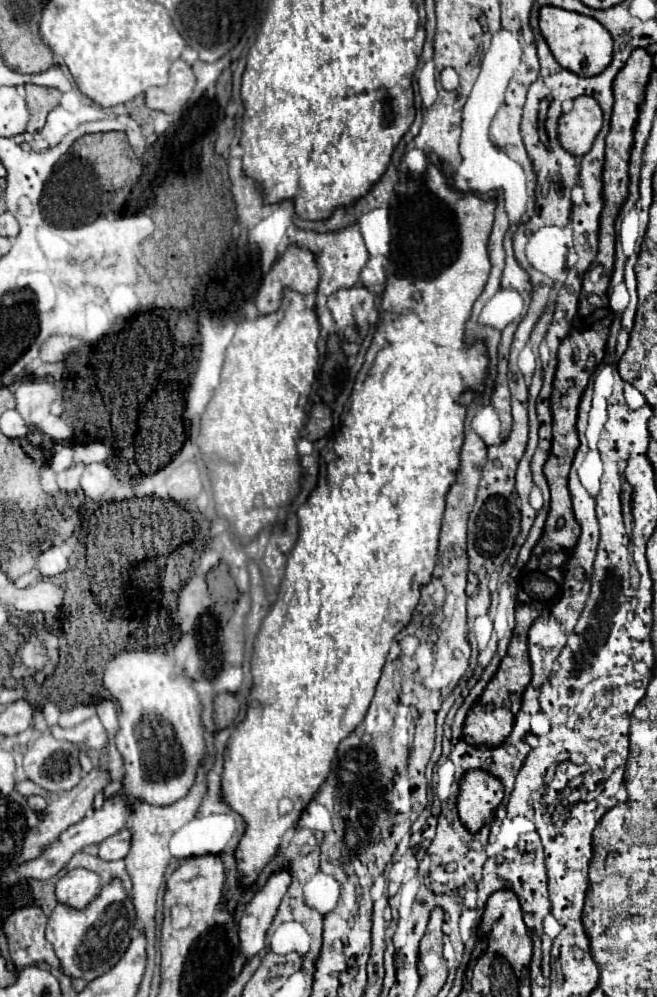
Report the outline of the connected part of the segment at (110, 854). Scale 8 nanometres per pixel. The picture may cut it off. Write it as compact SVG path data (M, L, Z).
M122 829L116 835L104 839L102 843L98 843L98 857L104 859L104 861L124 859L128 849L130 849L130 831Z

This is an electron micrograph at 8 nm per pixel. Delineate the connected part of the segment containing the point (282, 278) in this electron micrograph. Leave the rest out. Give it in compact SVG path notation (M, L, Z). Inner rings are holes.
M290 247L266 275L262 287L256 295L258 315L276 313L280 309L284 289L310 295L318 289L320 271L316 267L316 257L300 247Z

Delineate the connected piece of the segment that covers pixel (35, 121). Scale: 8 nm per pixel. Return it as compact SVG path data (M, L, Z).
M26 85L26 105L30 111L28 121L28 133L36 133L44 127L48 113L60 103L62 93L52 87L40 87L40 85Z

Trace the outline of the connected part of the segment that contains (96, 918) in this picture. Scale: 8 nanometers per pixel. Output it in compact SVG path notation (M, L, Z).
M118 879L104 885L98 899L94 899L86 909L72 909L70 905L58 903L48 917L46 939L52 943L56 957L60 959L62 973L66 977L80 977L92 981L106 971L110 971L130 945L130 935L136 927L136 913L132 899L124 891Z

